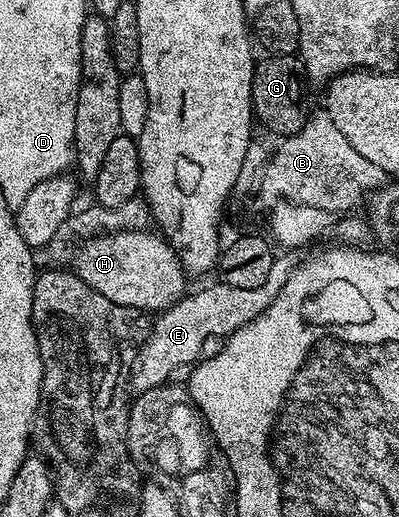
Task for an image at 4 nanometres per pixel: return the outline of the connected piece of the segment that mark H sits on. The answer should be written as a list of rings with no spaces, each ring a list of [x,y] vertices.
[[[151,229],[118,230],[90,238],[76,254],[74,273],[94,292],[122,304],[126,308],[145,312],[168,310],[186,294],[186,271],[176,250],[167,238]]]

